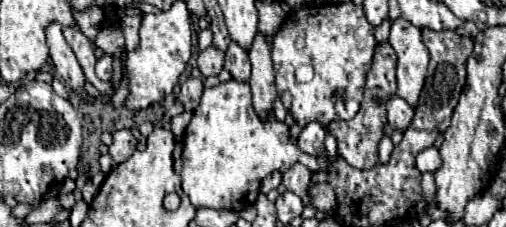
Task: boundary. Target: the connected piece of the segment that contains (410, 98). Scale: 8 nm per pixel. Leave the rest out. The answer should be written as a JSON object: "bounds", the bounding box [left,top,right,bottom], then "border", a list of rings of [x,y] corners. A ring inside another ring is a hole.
{"bounds":[390,16,428,106],"border":[[[402,16],[392,20],[390,38],[396,52],[396,78],[398,78],[398,94],[410,104],[416,106],[420,90],[424,86],[426,68],[428,68],[428,48],[422,42],[420,28],[404,20]]]}

